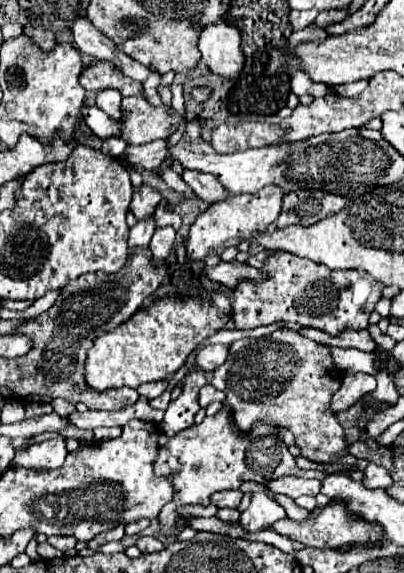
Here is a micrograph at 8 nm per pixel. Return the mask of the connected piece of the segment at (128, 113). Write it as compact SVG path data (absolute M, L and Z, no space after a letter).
M125 97L121 101L121 111L121 139L129 145L145 145L155 139L167 139L171 135L171 129L179 125L179 115L173 109L167 113L165 107L153 107L141 97Z

